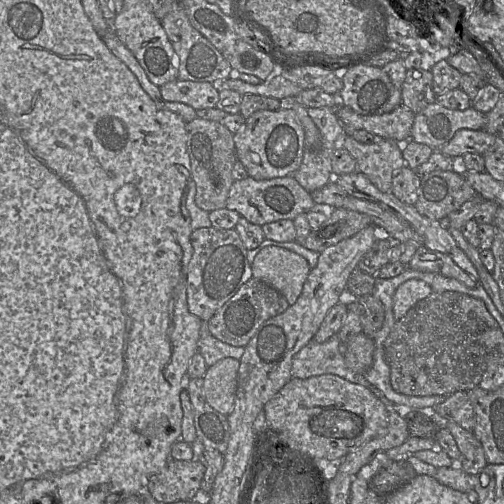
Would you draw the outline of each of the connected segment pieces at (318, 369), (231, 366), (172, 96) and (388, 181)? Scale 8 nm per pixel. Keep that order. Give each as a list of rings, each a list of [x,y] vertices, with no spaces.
[[[337,334],[323,343],[317,343],[312,339],[293,356],[291,373],[292,377],[300,379],[334,374],[368,388],[386,407],[395,406],[379,389],[370,384],[364,375],[353,372],[347,367],[343,344]]]
[[[227,357],[208,367],[203,376],[203,392],[208,404],[228,416],[234,406],[240,360]]]
[[[175,79],[159,87],[161,96],[170,102],[181,102],[196,111],[216,107],[219,101],[218,85]]]
[[[344,135],[339,147],[345,148],[357,162],[357,169],[381,192],[391,192],[394,174],[406,165],[402,144],[390,139],[360,143],[351,135]]]

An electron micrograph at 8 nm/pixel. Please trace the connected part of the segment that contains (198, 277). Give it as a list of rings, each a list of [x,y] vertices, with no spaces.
[[[199,228],[192,231],[191,244],[193,254],[187,273],[188,308],[193,315],[208,322],[244,283],[253,278],[248,250],[234,228]]]

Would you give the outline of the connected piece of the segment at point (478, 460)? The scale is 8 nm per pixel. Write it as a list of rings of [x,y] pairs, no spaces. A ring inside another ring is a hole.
[[[445,422],[445,427],[453,435],[460,451],[457,466],[469,475],[481,473],[488,464],[481,442],[471,431],[465,430],[454,422]]]

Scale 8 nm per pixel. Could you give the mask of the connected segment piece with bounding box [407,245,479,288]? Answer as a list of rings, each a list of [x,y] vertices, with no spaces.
[[[425,245],[418,246],[407,267],[420,272],[437,273],[454,278],[468,288],[474,288],[479,283],[462,270],[450,256],[431,250]]]

